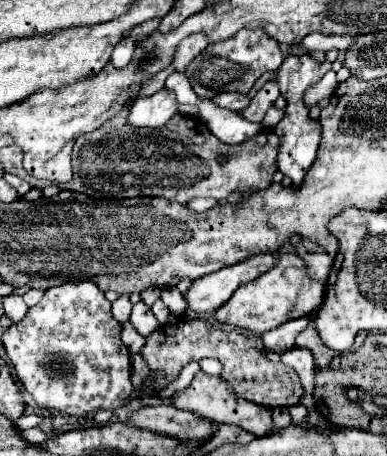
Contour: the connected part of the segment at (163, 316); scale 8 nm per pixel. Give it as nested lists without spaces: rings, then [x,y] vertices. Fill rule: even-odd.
[[[158,300],[158,302],[152,306],[152,312],[154,312],[154,316],[156,316],[156,320],[158,320],[158,324],[160,324],[160,326],[170,322],[170,310],[164,306],[164,302],[160,302],[160,300]]]

